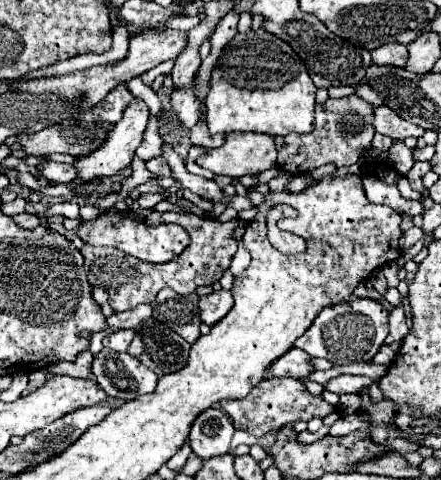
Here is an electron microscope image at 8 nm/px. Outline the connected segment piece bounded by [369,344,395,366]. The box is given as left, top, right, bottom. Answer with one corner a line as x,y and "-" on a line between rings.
383,344
369,364
385,364
385,366
389,366
393,362
393,358
395,358
395,352
387,344

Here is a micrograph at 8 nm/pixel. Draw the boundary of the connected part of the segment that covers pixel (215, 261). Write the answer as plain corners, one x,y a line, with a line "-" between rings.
153,210
147,218
147,226
157,226
157,224
169,224
175,222
183,226
189,234
189,246
179,254
179,258
173,258
171,262
165,264
147,264
131,258
129,254
123,254
121,250
115,248
99,248
99,246
83,246
81,254
85,258
87,266
87,278
91,286
101,286
109,292
109,304
115,312
125,312
133,310
135,306
147,302
151,304
161,288
171,288
179,292
181,296
187,296
195,292
199,286
211,286
215,284
223,272
229,268
231,258
235,256
239,244
233,236
235,228
241,224
241,218
233,218
229,222
219,222
217,218
207,218
207,216
195,216
195,214
177,214
177,212
157,212

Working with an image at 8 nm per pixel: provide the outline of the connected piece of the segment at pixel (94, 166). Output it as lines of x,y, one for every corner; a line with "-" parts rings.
133,100
127,106
127,110
123,112
123,118
113,126
111,132
107,132
107,138
105,138
103,146
99,146
99,150
95,150
95,152
91,152
83,158
75,158
77,178
79,180
93,180
97,176
113,176
119,170
127,168
133,160
135,148
139,146
139,142
143,138
143,132
145,132
145,126
147,126
147,116
149,116
147,104
143,100

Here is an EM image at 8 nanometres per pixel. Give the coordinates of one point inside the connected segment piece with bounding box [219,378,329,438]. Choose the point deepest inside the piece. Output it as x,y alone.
275,402

